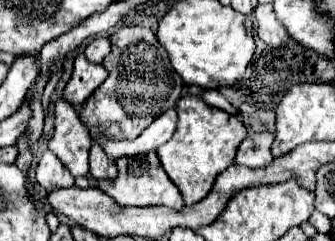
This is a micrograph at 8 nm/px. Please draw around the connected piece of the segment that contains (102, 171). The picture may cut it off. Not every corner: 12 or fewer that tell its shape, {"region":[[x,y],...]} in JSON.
{"region":[[91,146],[89,174],[95,180],[115,180],[115,162]]}

